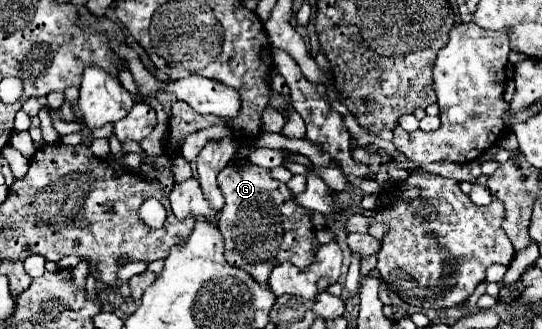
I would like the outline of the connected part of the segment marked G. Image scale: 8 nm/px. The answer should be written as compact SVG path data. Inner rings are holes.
M243 145L235 161L241 161L243 165L227 165L219 173L219 187L225 195L225 207L219 211L217 225L225 237L225 259L227 263L245 269L249 275L253 275L259 283L267 283L267 275L277 263L289 261L289 263L299 263L299 267L309 267L315 261L315 251L319 249L319 241L315 239L315 231L311 225L311 211L295 203L295 195L287 189L285 183L279 183L271 177L269 169L261 169L249 161L249 153L253 151L253 145Z

